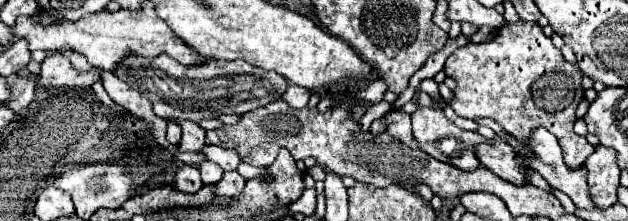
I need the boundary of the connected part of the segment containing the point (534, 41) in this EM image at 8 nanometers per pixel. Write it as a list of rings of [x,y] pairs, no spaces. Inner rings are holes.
[[[536,22],[504,24],[490,42],[468,44],[468,46],[458,48],[454,54],[448,56],[446,66],[444,66],[444,72],[446,72],[448,78],[454,78],[456,80],[456,88],[452,90],[454,96],[452,96],[450,106],[454,108],[454,112],[458,116],[472,118],[472,120],[482,118],[482,116],[488,116],[488,118],[496,120],[508,134],[516,136],[522,142],[526,142],[526,138],[538,126],[544,126],[548,132],[552,132],[556,136],[560,148],[562,148],[564,164],[568,168],[580,168],[586,162],[586,158],[594,152],[594,146],[588,144],[586,138],[582,138],[582,136],[578,136],[574,132],[574,120],[576,120],[574,112],[578,108],[578,100],[582,100],[582,96],[584,96],[582,72],[580,72],[580,68],[576,64],[570,64],[570,62],[564,60],[562,52],[552,44],[552,40],[548,36],[544,36],[542,28]],[[538,96],[550,96],[552,98],[552,112],[544,110],[546,106],[550,106],[548,98],[538,98]]]

